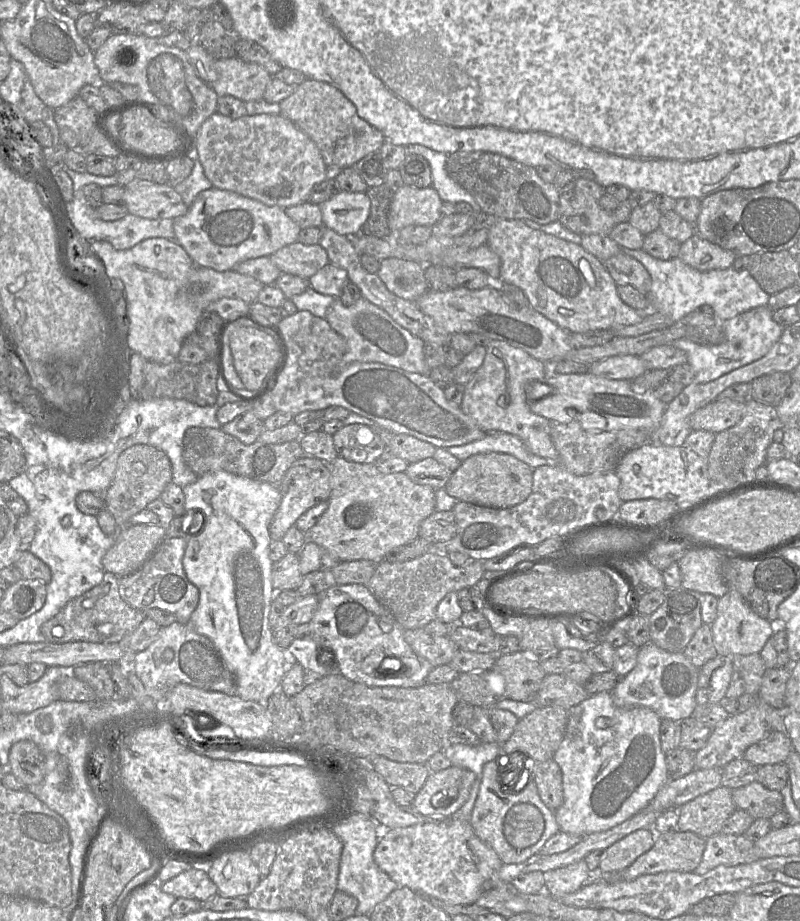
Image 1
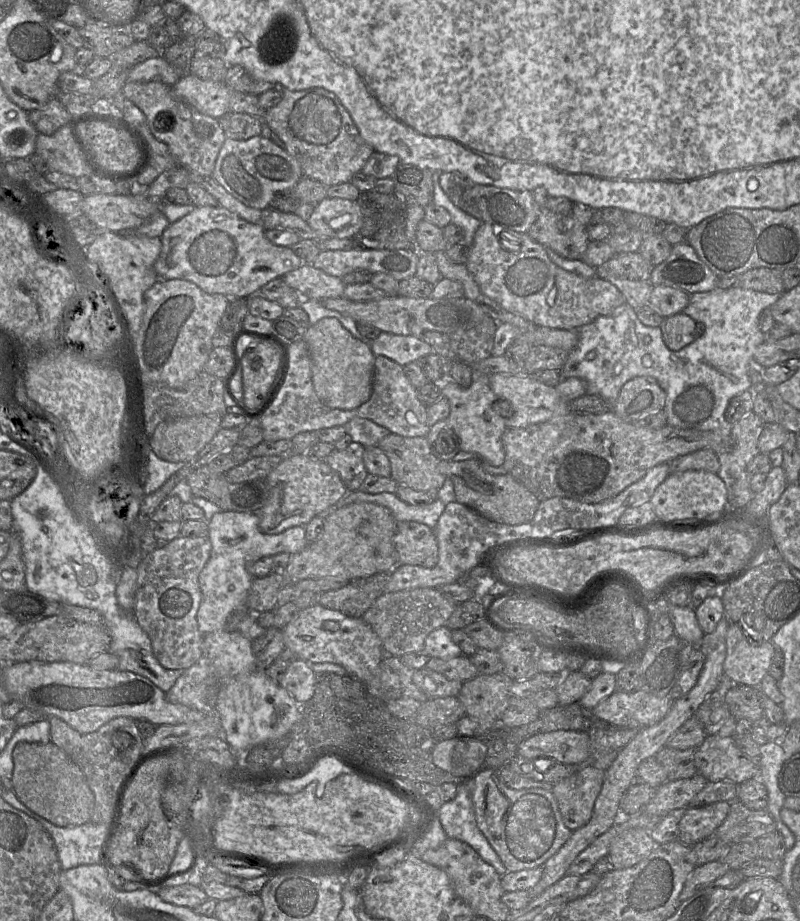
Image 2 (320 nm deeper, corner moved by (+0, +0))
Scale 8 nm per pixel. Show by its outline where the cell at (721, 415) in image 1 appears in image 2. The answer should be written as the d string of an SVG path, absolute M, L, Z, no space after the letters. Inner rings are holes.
M611 409L601 414L570 412L546 422L507 428L501 436L501 442L505 459L500 472L509 474L540 501L560 497L589 504L615 497L644 477L654 466L669 463L680 456L700 449L711 449L716 455L733 450L731 433L679 429L668 424L658 429L647 428L620 419Z

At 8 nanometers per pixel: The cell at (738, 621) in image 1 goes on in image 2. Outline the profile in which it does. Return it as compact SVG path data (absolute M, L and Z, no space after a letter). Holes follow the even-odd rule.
M730 623L723 674L734 684L759 687L769 671L774 654L775 646L771 641L754 646L746 639L738 623Z

